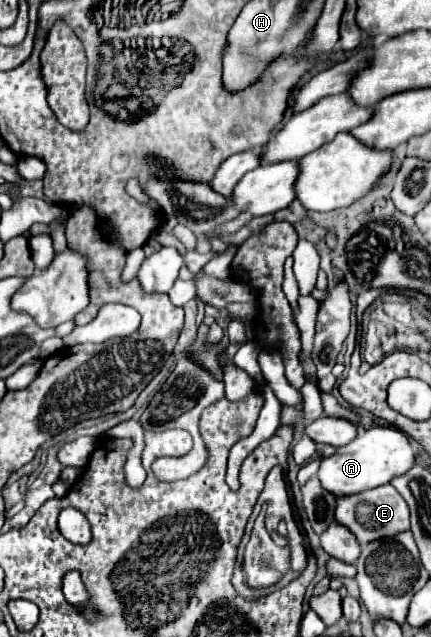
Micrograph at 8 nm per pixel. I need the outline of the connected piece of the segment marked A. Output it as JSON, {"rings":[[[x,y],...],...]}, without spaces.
{"rings":[[[373,426],[369,430],[359,432],[351,444],[341,446],[333,456],[325,458],[321,462],[317,478],[321,480],[321,486],[333,492],[335,496],[357,494],[369,488],[389,484],[395,476],[407,474],[413,464],[415,452],[403,430],[395,426]]]}

